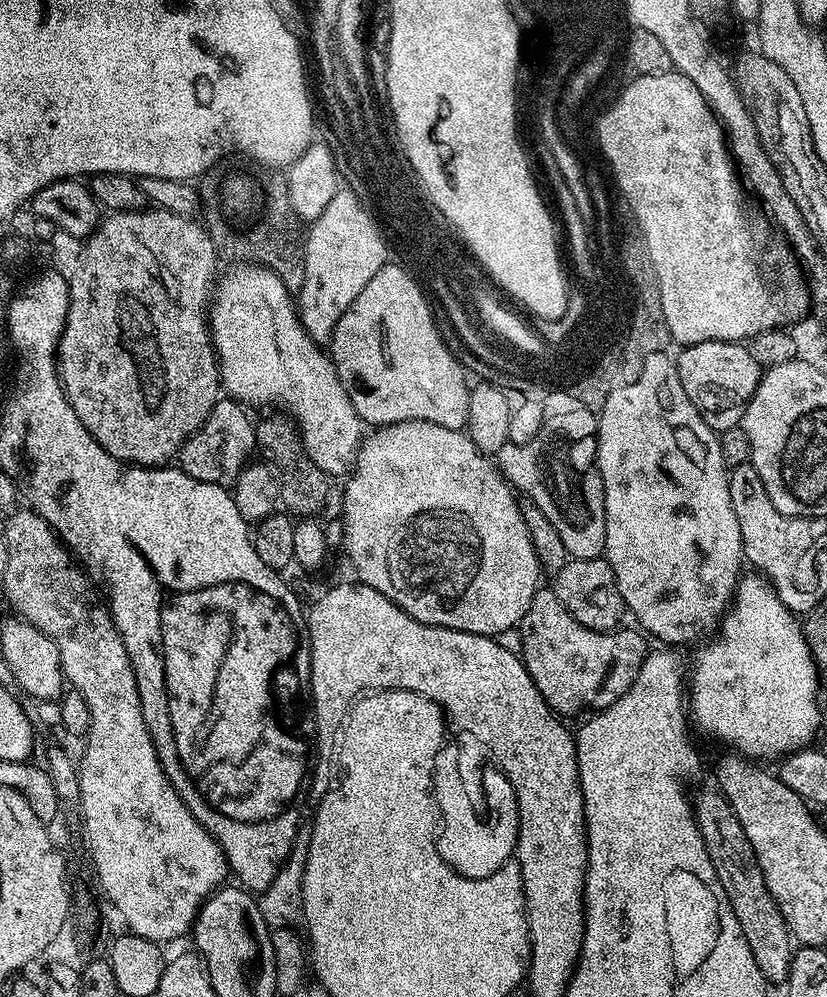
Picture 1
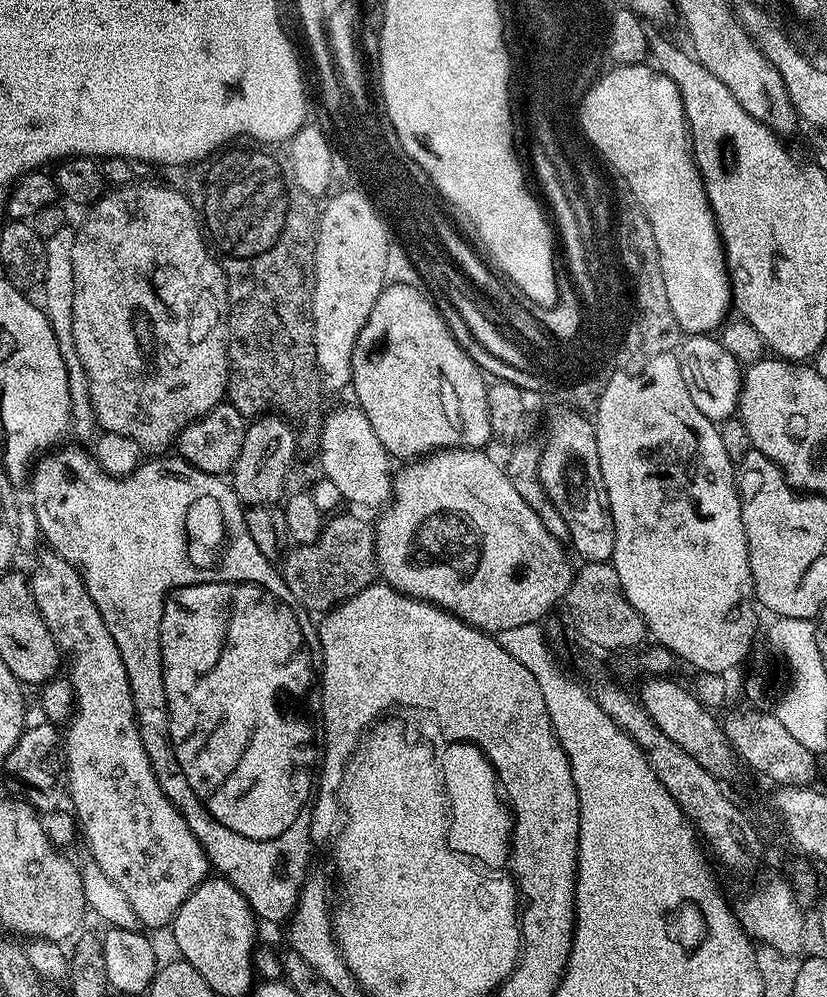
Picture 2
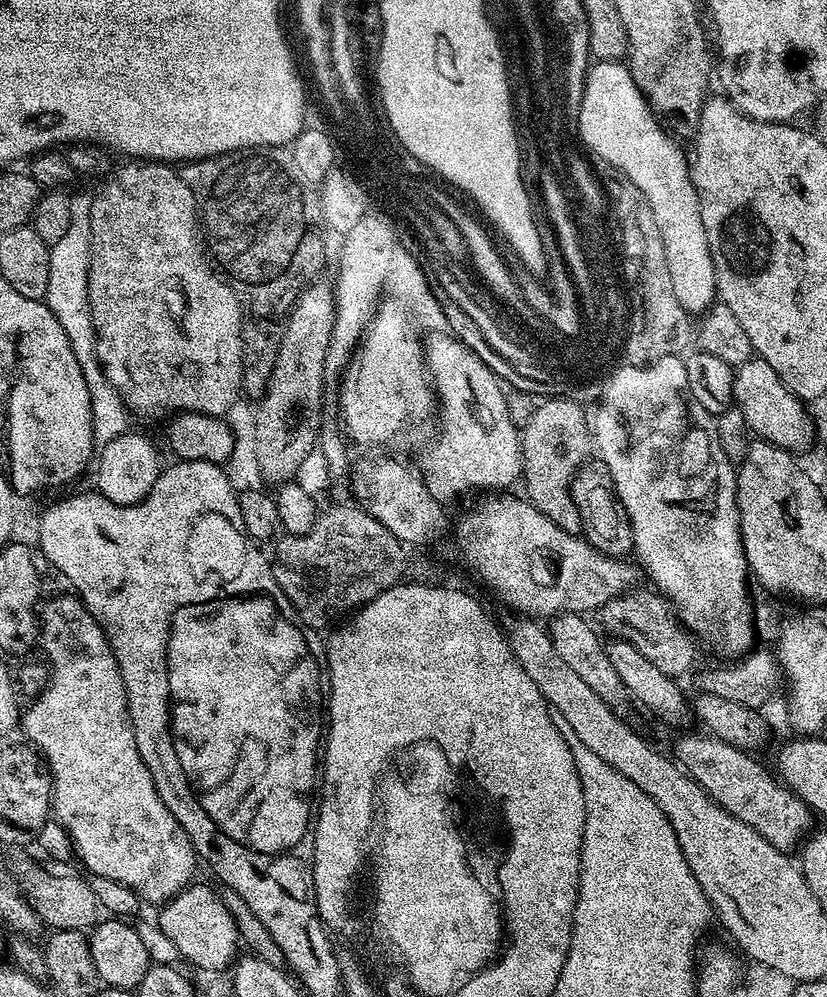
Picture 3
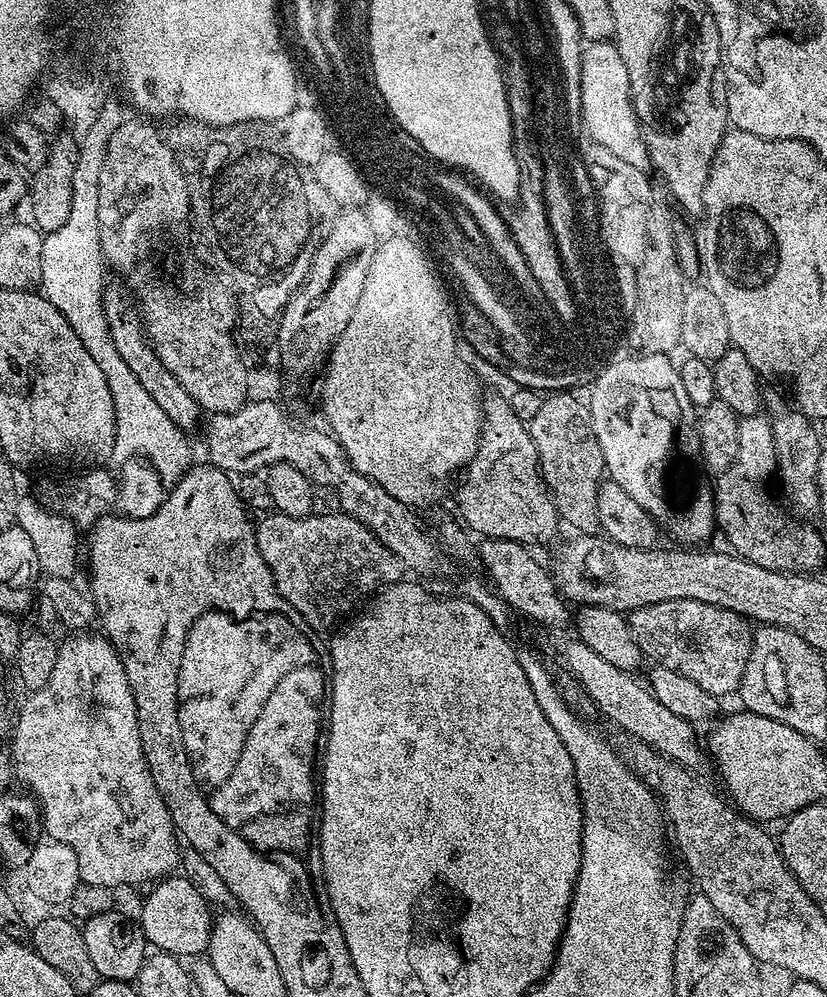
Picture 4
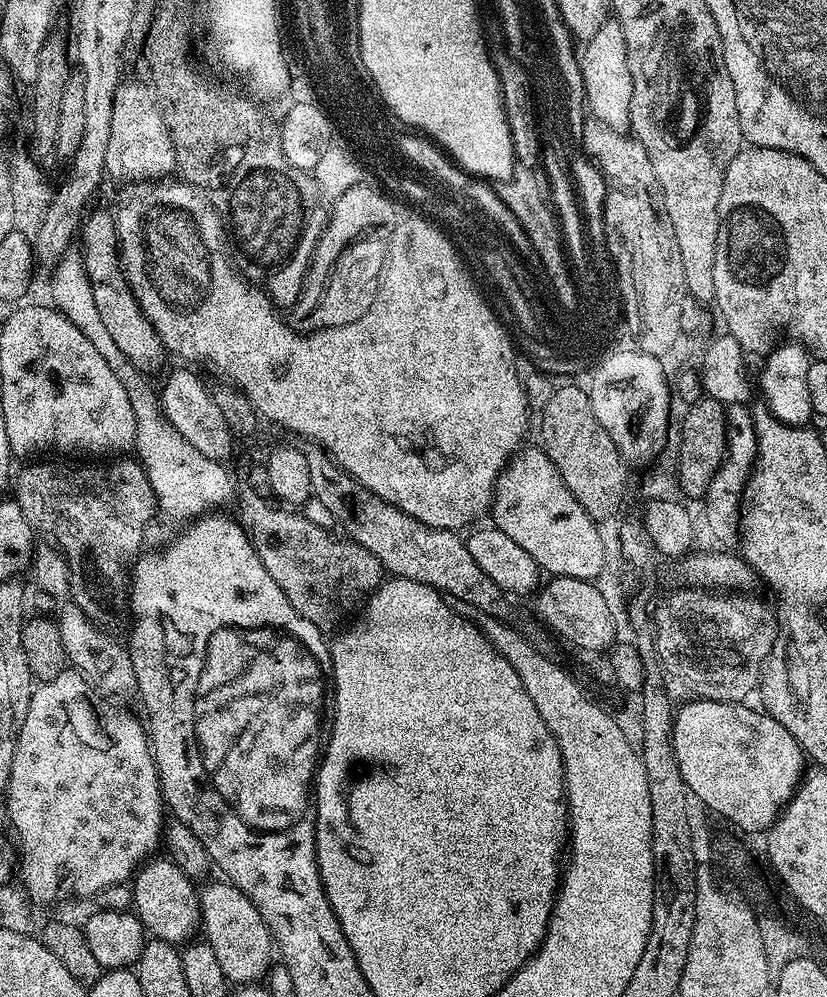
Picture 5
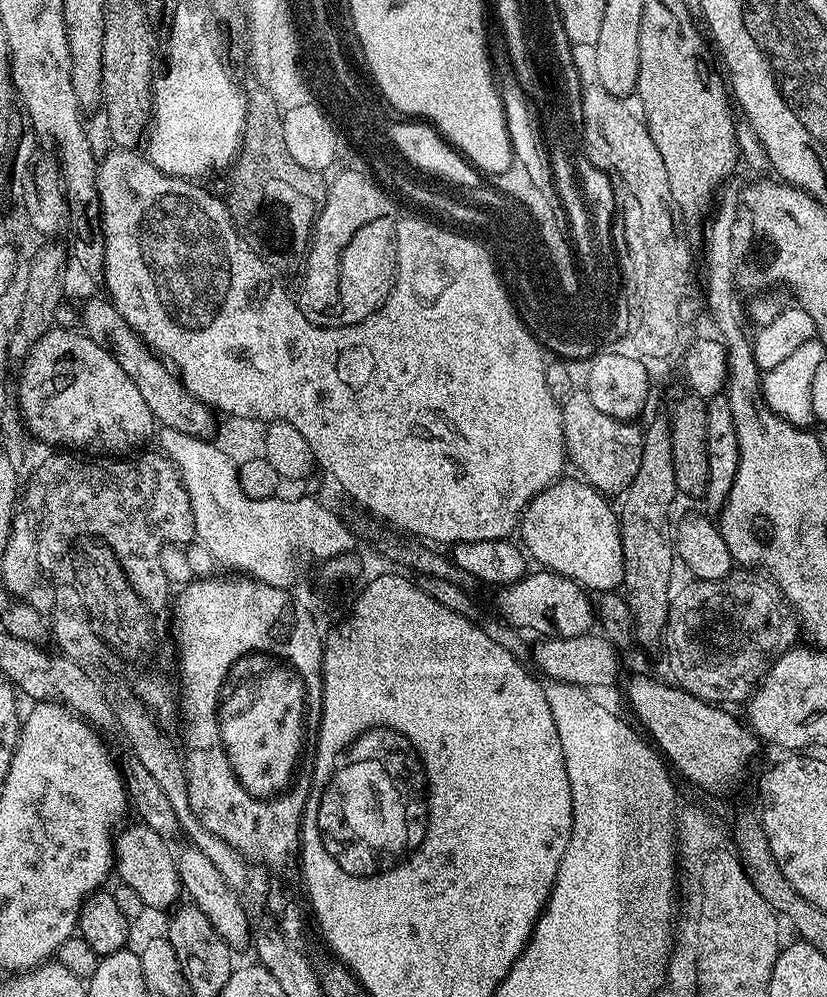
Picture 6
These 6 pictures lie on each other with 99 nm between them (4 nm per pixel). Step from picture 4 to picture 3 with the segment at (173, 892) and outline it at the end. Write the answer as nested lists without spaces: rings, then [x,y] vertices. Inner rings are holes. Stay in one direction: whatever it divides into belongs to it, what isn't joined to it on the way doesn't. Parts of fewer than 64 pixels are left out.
[[[196,878],[188,883],[169,901],[159,921],[171,951],[178,952],[187,965],[208,976],[224,976],[237,963],[236,943],[241,943],[242,933],[237,907],[217,883],[208,880]]]

